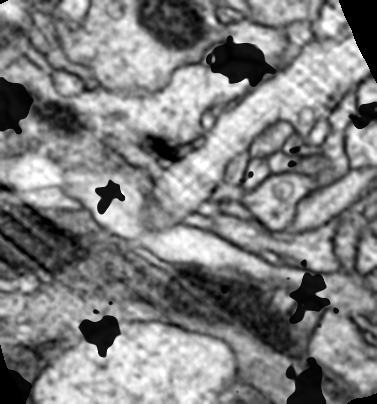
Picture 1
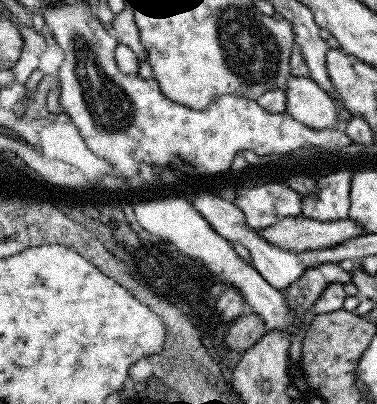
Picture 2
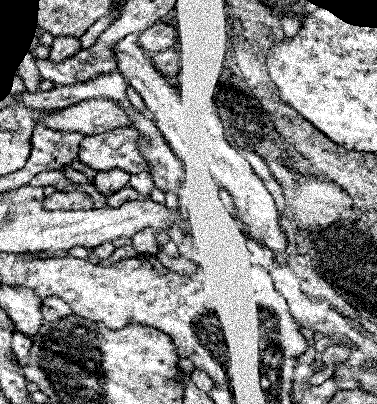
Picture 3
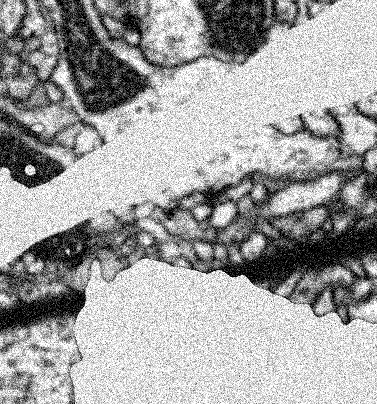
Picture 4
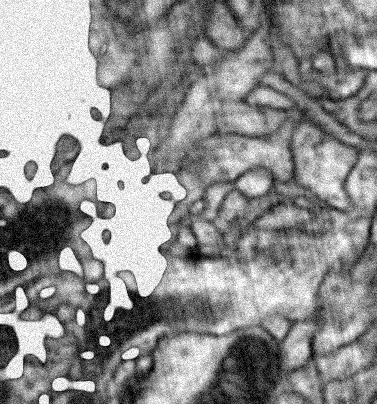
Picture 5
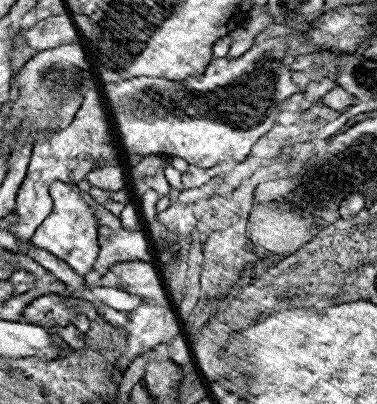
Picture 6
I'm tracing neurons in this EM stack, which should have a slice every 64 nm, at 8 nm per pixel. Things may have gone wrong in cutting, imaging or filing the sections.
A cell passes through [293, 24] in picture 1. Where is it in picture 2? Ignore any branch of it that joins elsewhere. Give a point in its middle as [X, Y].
[357, 130]

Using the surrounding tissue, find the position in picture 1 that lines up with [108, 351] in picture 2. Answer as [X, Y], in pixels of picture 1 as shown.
[187, 395]

